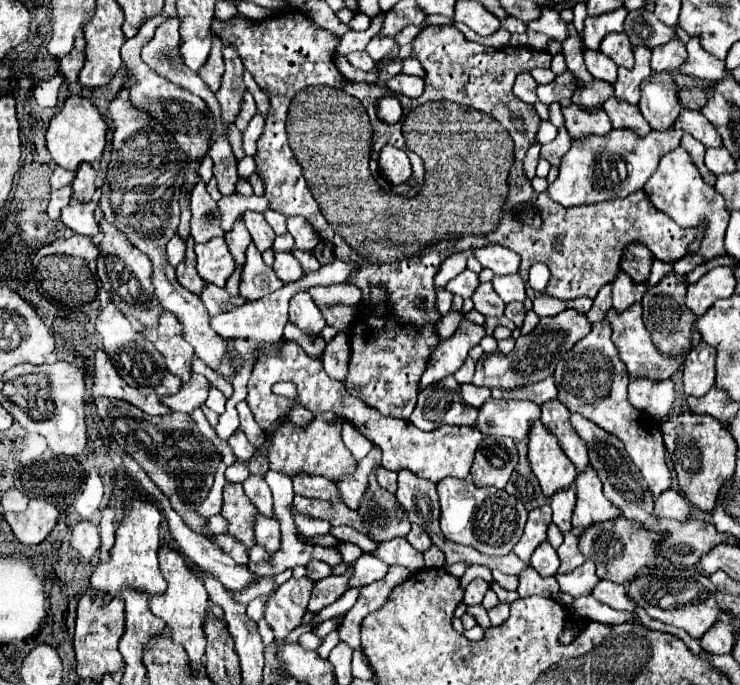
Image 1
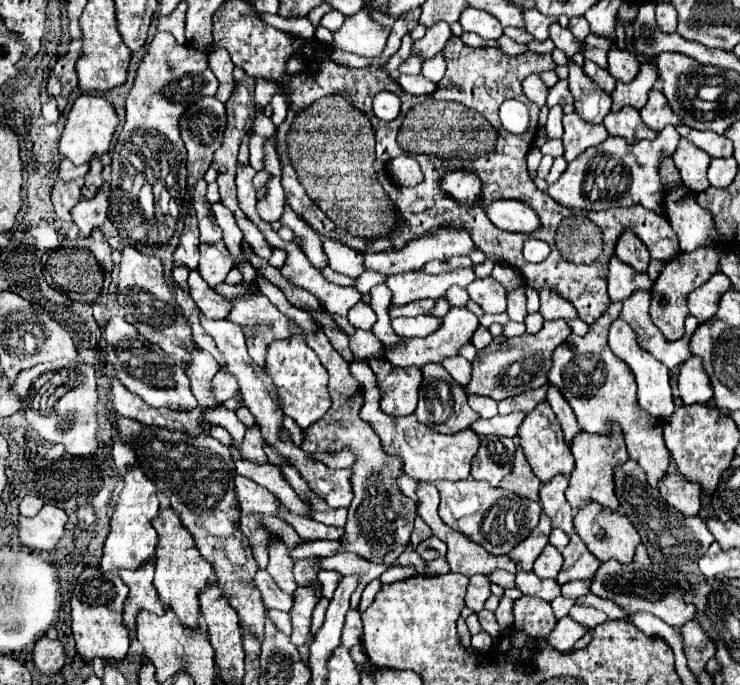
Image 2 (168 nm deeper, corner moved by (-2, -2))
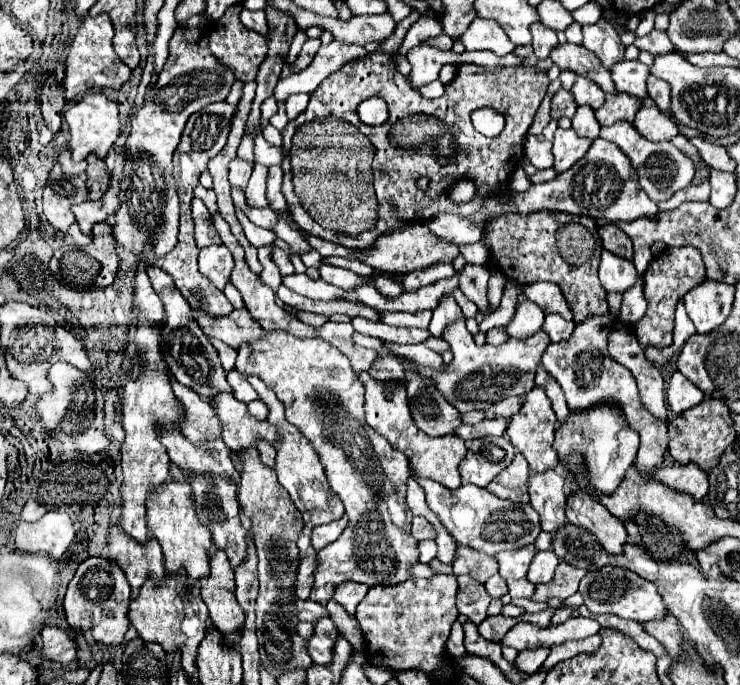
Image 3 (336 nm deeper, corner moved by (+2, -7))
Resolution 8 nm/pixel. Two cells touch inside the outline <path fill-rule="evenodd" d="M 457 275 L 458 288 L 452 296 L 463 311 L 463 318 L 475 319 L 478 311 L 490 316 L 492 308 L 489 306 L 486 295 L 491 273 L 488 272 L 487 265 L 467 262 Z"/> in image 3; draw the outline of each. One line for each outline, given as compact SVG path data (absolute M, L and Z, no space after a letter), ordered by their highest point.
M467 262L458 275L458 287L463 294L477 305L478 311L490 316L492 308L489 306L487 295L488 281L491 273L487 265Z
M459 287L455 289L452 296L455 302L457 302L459 308L461 308L461 311L463 311L464 319L476 318L478 312L477 305L472 300L469 300Z

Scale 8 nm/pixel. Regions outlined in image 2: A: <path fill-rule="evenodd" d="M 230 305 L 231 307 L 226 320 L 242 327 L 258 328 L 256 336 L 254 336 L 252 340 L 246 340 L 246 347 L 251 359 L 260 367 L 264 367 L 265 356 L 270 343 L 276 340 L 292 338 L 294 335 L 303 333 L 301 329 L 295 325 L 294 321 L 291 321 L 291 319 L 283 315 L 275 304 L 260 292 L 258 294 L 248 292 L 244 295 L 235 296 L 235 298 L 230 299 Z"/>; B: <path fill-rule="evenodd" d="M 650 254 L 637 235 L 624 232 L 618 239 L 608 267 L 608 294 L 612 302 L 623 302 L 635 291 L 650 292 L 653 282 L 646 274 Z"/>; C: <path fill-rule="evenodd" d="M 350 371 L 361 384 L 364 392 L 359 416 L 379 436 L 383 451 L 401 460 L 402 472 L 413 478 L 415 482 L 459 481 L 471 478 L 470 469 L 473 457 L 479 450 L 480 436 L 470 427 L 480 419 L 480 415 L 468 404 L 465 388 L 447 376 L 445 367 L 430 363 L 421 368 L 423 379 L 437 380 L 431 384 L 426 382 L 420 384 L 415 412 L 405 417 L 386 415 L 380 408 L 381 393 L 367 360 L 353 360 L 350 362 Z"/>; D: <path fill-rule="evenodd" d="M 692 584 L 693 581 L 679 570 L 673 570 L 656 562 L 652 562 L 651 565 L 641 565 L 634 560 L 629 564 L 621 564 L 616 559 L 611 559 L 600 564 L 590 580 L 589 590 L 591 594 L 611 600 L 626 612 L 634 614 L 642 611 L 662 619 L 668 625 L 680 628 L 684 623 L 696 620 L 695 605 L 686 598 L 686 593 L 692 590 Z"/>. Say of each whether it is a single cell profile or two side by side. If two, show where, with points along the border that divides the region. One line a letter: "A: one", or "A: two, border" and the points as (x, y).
A: one
B: two, border (614, 256), (634, 270), (645, 273)
C: two, border (414, 414), (420, 422), (438, 432), (452, 433), (467, 427), (469, 428)
D: one

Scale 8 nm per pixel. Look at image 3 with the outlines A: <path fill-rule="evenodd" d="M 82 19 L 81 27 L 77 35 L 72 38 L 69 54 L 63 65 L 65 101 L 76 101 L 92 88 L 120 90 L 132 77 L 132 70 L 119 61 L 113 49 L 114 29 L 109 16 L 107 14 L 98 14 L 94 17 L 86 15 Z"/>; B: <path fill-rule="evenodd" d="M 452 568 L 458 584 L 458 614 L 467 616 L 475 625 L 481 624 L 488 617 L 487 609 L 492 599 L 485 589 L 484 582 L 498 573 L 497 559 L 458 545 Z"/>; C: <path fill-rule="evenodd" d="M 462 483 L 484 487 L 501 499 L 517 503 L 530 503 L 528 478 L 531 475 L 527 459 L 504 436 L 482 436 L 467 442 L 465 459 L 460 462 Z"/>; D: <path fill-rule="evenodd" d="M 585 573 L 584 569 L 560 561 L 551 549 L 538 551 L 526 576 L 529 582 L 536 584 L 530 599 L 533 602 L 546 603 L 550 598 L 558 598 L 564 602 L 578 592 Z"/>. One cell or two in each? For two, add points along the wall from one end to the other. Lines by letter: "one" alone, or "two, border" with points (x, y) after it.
A: one
B: two, border (456, 576), (467, 574), (483, 583)
C: two, border (518, 451), (512, 460), (483, 486)
D: two, border (560, 561), (552, 578), (536, 585)

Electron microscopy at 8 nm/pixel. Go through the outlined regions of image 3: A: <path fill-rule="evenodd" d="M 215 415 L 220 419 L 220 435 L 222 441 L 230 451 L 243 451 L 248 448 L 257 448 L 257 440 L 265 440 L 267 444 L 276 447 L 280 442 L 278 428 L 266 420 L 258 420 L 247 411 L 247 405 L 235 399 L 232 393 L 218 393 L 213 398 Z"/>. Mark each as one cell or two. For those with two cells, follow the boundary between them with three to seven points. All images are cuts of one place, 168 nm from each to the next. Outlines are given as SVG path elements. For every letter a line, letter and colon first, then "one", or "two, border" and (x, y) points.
A: one

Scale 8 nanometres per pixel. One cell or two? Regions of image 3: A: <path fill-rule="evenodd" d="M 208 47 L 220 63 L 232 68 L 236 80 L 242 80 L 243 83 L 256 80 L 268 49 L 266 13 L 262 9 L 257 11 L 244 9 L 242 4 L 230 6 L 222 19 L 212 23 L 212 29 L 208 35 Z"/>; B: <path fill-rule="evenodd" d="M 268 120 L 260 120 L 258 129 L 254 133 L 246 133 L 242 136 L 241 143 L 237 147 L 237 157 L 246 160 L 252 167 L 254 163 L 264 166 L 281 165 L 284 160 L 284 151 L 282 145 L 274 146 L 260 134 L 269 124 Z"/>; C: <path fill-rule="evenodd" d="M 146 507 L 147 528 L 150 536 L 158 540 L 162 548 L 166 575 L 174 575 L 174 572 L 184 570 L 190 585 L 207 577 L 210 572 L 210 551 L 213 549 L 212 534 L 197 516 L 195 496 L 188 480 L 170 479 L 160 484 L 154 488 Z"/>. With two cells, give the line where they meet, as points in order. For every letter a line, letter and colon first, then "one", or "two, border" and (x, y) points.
A: two, border (243, 8), (239, 15), (240, 21), (248, 29), (253, 29), (267, 39)
B: two, border (259, 132), (253, 141), (254, 162)
C: one

